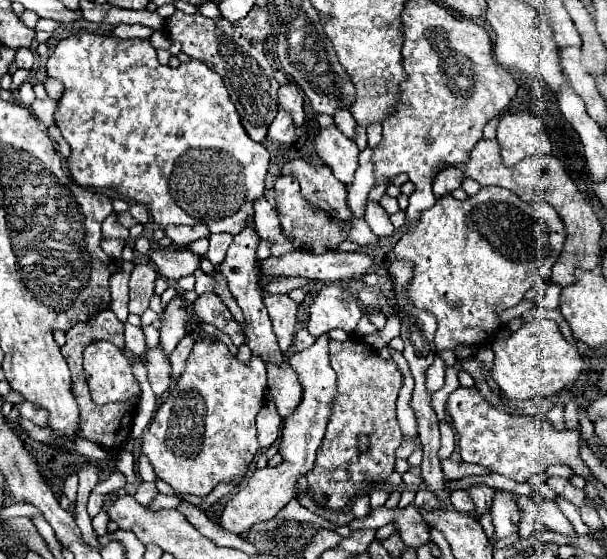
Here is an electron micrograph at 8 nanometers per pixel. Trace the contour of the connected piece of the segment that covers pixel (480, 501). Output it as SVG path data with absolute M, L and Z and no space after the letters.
M482 483L472 485L472 487L468 487L468 489L466 489L466 493L468 493L468 495L470 495L470 499L474 501L474 505L476 505L476 513L478 513L478 515L480 515L480 513L484 513L484 509L488 509L488 507L492 505L494 489L492 489L492 487L488 487L488 485L482 485Z

